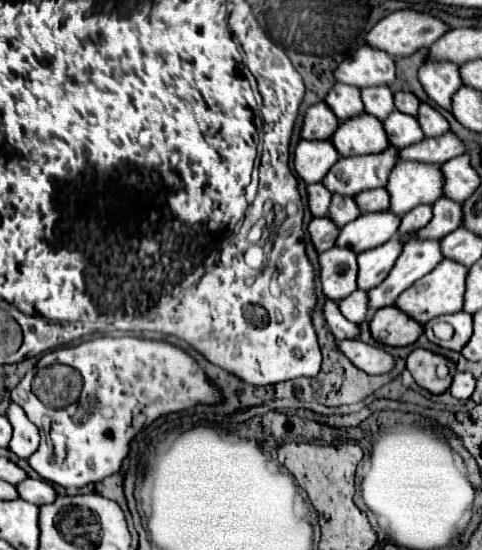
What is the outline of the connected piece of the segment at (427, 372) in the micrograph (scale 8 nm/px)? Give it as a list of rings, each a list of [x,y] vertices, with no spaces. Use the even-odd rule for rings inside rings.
[[[415,348],[409,354],[409,358],[407,358],[407,370],[415,378],[415,382],[421,388],[429,390],[431,394],[443,394],[443,392],[447,392],[449,386],[451,386],[451,382],[453,382],[453,376],[455,376],[455,364],[453,362],[449,362],[447,358],[443,358],[439,354],[423,350],[423,348]],[[439,364],[447,364],[449,366],[447,378],[437,378],[435,368]]]

